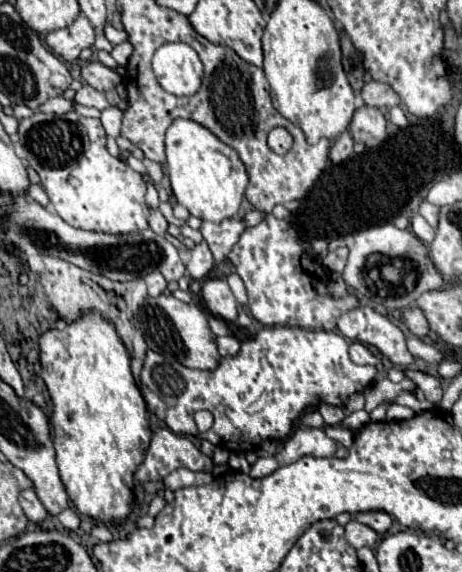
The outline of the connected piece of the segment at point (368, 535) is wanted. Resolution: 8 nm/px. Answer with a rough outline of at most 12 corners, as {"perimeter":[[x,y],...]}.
{"perimeter":[[358,521],[344,525],[344,537],[354,549],[372,547],[378,533]]}

